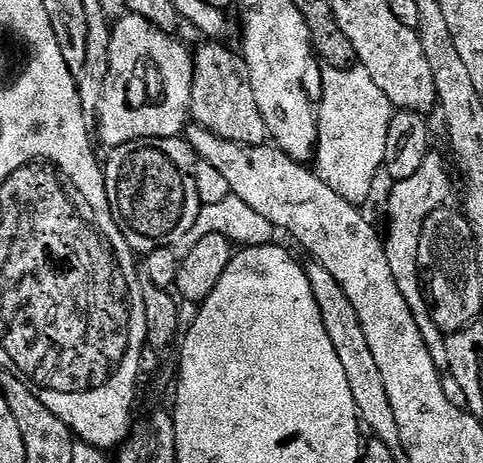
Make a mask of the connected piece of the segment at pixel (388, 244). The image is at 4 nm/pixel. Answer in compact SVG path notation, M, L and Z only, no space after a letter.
M430 151L418 173L407 179L398 180L393 185L389 196L389 230L385 232L385 253L391 263L391 272L395 276L400 293L407 298L408 305L415 314L416 324L420 334L427 344L428 353L432 361L442 372L448 371L449 359L446 346L446 335L433 320L432 307L423 283L423 274L420 270L419 245L422 242L423 227L427 218L435 210L444 207L451 194L451 178L444 158L437 151Z

